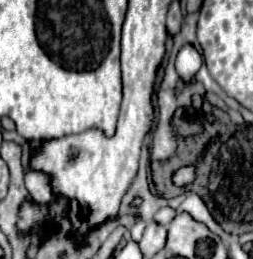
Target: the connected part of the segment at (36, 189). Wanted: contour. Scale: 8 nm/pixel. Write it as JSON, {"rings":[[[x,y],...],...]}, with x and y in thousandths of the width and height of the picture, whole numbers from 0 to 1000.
{"rings":[[[107,645],[99,676],[91,676],[91,699],[99,699],[99,722],[107,722],[107,737],[123,745],[123,761],[138,776],[154,776],[154,784],[202,784],[202,768],[209,768],[202,676]]]}

